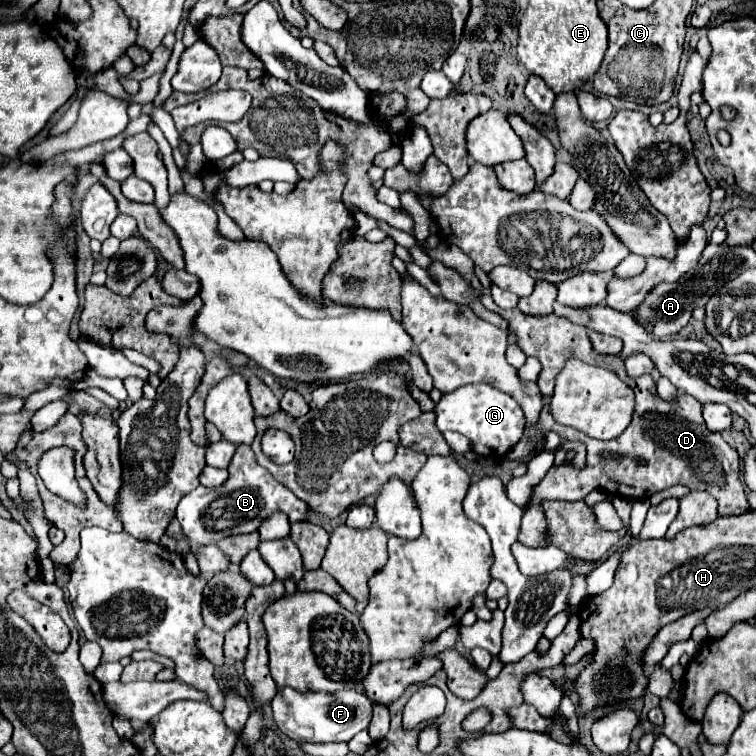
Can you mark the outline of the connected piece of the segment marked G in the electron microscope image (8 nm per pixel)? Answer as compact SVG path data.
M488 383L464 385L452 393L444 393L442 399L436 403L434 413L436 413L436 427L440 433L458 431L466 435L474 445L474 453L490 459L504 457L522 439L526 425L520 405L510 395L502 393L500 389Z

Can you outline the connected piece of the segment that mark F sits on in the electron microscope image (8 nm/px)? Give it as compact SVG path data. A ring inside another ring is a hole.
M292 687L278 689L270 703L274 723L290 739L298 743L330 743L330 741L350 741L356 733L368 729L372 719L372 705L366 695L344 689L344 691L306 691L300 693Z

